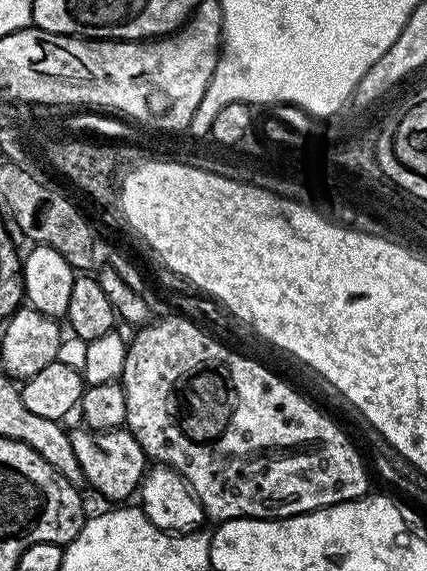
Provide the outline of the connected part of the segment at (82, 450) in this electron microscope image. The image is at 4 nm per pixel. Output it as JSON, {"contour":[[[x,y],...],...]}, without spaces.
{"contour":[[[83,428],[84,430],[71,431],[74,444],[74,456],[78,456],[78,464],[82,467],[82,476],[85,483],[93,486],[104,498],[109,498],[109,503],[124,504],[128,498],[139,491],[146,471],[149,469],[150,460],[144,455],[142,444],[134,440],[127,428],[118,430],[98,430]]]}

